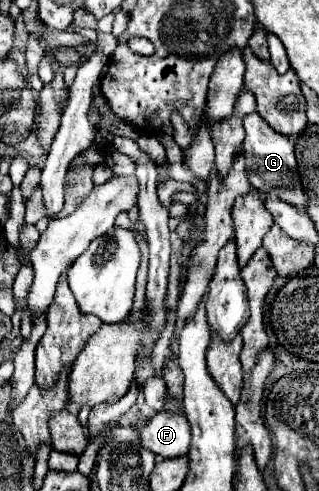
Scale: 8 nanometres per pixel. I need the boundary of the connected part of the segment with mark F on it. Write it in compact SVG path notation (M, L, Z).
M157 412L141 428L141 446L163 458L185 456L191 442L191 426L183 414Z

